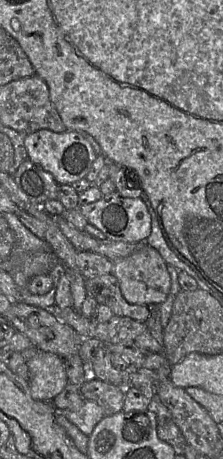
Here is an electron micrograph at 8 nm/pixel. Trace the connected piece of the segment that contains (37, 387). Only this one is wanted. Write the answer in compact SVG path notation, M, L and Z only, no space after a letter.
M39 351L27 361L31 396L52 402L69 383L64 360L51 352Z

